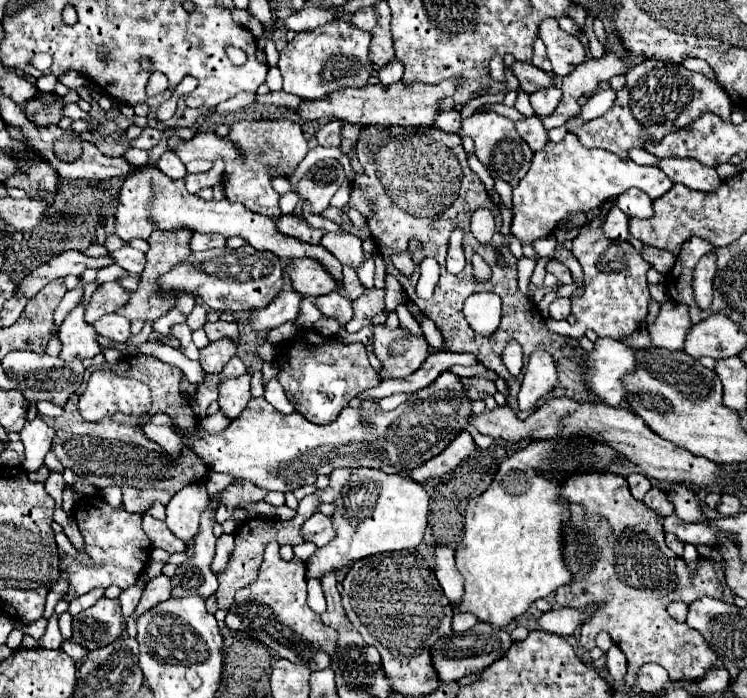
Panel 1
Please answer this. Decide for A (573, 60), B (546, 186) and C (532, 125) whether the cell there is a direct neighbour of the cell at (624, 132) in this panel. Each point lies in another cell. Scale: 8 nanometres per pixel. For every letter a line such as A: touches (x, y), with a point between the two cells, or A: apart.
A: apart
B: touches (598, 147)
C: apart

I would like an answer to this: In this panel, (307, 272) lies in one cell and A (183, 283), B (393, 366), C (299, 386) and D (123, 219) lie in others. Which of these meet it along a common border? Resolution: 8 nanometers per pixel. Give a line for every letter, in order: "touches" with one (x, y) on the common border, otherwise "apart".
A: touches (284, 273)
B: apart
C: apart
D: touches (319, 263)

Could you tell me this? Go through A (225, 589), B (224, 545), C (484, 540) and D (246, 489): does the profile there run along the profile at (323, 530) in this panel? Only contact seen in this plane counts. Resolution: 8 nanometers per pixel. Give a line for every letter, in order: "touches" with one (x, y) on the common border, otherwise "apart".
A: touches (303, 524)
B: apart
C: apart
D: apart

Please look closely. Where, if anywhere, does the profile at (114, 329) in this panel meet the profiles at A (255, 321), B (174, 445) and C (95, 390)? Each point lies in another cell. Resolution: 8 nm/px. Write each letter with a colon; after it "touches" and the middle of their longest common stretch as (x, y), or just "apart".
A: apart
B: apart
C: apart

